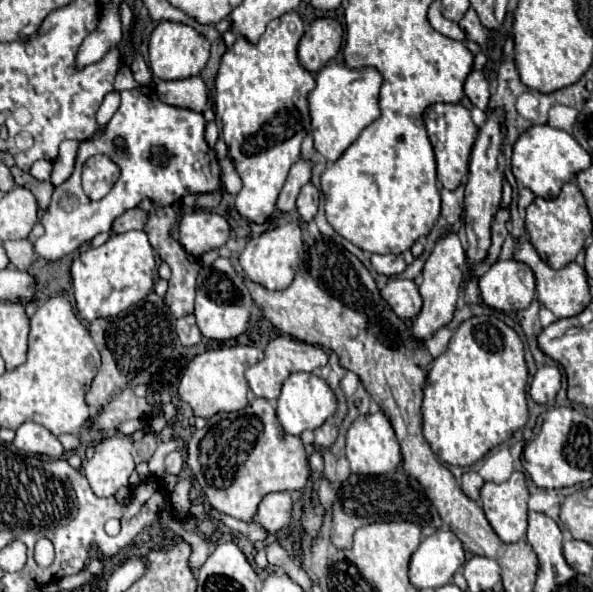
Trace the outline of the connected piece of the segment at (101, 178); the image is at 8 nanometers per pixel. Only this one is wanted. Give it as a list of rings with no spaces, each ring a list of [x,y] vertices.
[[[104,155],[90,157],[84,163],[84,171],[82,171],[84,193],[92,201],[102,199],[112,189],[118,175],[120,175],[120,167],[110,157],[104,157]]]

